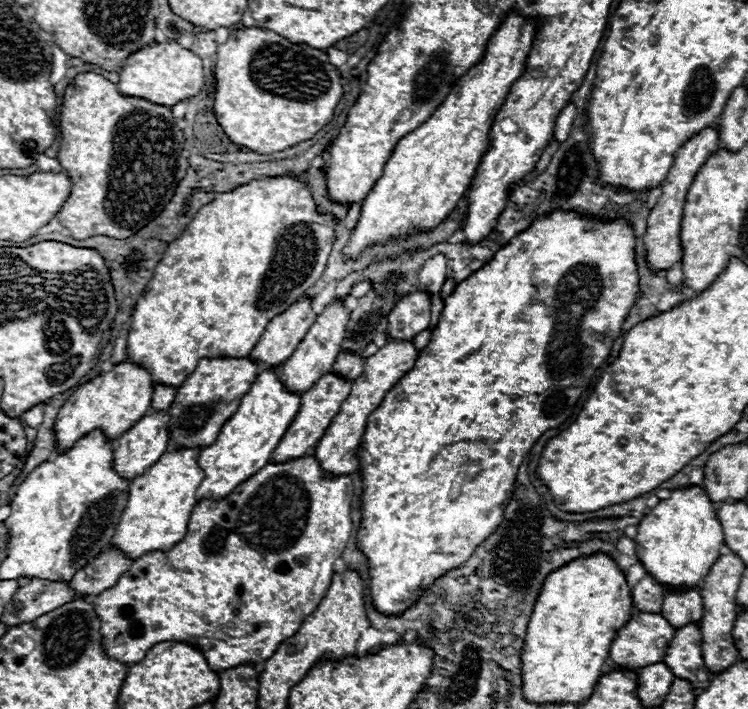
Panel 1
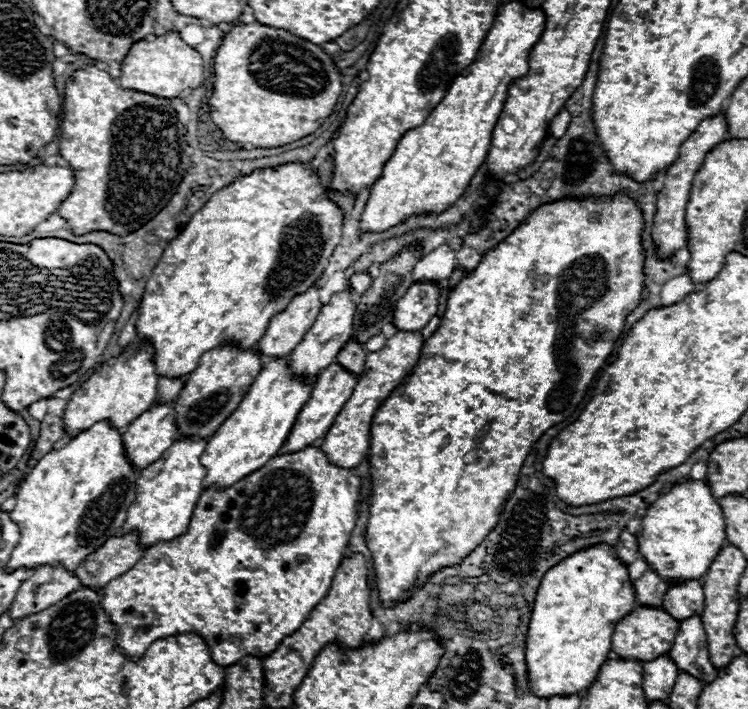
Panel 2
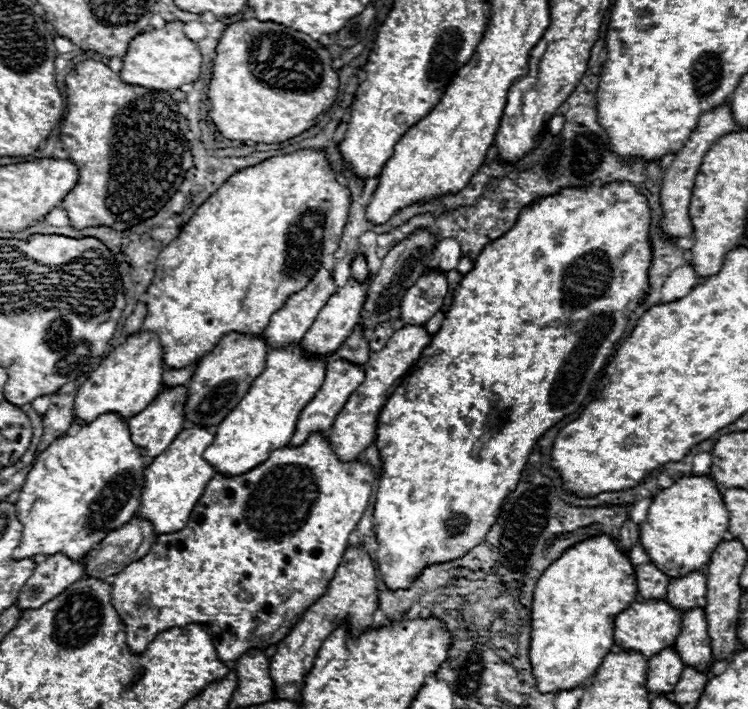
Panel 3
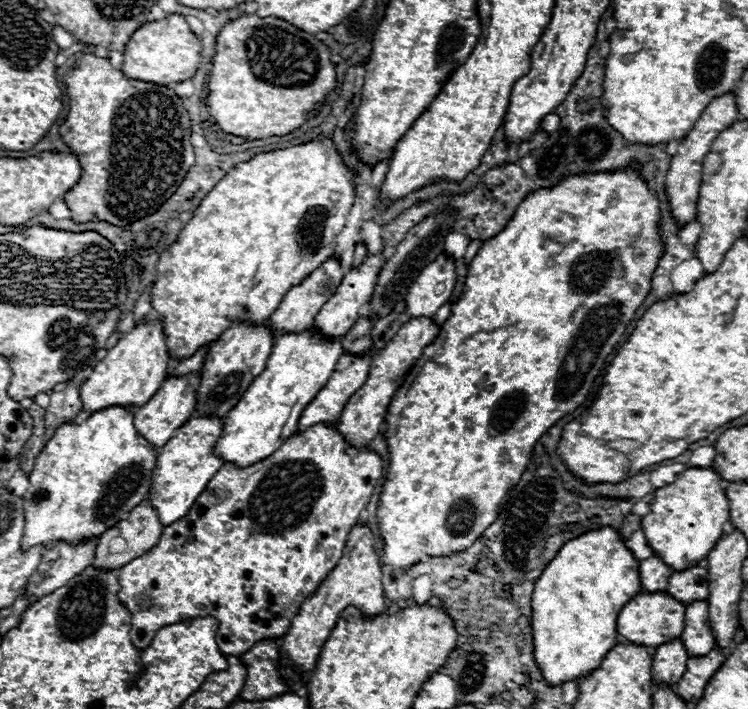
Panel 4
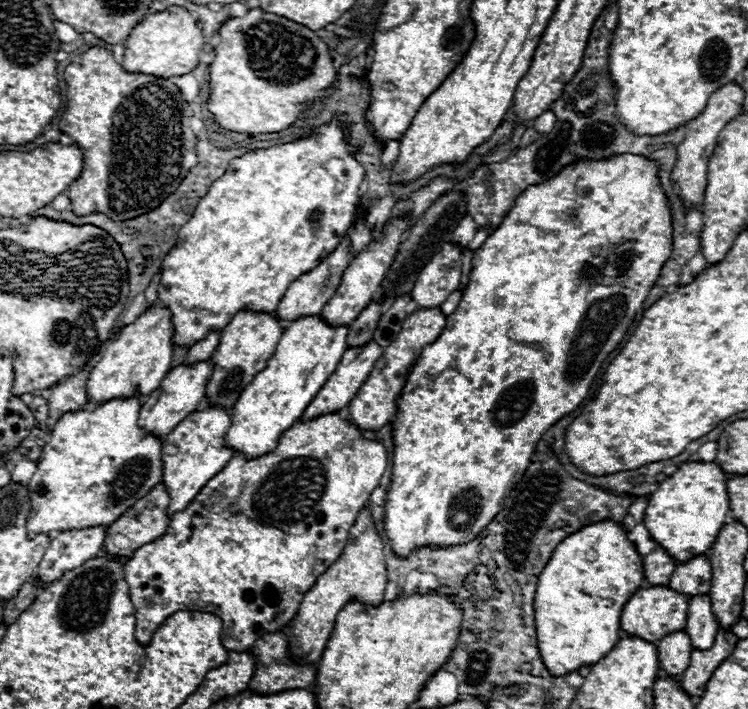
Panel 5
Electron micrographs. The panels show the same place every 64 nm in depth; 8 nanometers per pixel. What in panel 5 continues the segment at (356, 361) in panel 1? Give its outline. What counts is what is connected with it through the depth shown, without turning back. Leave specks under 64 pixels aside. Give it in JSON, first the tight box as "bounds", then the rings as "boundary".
{"bounds":[348,302,382,348],"boundary":[[[372,302],[368,308],[362,310],[362,314],[352,322],[352,326],[348,328],[348,348],[356,348],[356,346],[364,346],[372,340],[372,332],[378,324],[378,318],[382,314],[382,306],[380,302]]]}

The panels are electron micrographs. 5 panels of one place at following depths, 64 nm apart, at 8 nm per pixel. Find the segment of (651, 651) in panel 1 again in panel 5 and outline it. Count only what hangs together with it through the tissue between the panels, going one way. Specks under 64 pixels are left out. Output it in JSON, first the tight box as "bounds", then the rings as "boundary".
{"bounds":[620,586,688,642],"boundary":[[[644,586],[632,594],[632,598],[624,604],[620,614],[620,628],[628,636],[642,638],[646,642],[660,642],[666,634],[684,630],[686,626],[686,610],[688,598],[670,590],[668,586]]]}

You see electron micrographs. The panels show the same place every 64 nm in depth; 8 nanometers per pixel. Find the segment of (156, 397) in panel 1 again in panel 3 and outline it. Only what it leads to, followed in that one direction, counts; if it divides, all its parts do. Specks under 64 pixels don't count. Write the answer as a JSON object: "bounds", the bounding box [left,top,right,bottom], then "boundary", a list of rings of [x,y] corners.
{"bounds":[162,364,196,388],"boundary":[[[196,364],[194,366],[188,366],[184,370],[164,370],[164,374],[162,374],[162,386],[164,388],[174,388],[174,386],[188,384],[194,368],[196,368]]]}

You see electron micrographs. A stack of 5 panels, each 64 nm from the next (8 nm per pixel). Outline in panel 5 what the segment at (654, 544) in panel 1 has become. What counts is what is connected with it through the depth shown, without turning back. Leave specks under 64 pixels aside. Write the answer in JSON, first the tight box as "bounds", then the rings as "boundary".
{"bounds":[644,462,730,564],"boundary":[[[684,462],[650,496],[644,526],[650,536],[676,560],[676,564],[708,552],[718,538],[730,510],[726,480],[726,474],[714,462]]]}

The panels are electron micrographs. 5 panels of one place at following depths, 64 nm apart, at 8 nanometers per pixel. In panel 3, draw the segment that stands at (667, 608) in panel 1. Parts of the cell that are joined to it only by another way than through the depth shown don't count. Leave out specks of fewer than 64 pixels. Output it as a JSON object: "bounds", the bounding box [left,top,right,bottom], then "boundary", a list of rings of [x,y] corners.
{"bounds":[664,572,706,614],"boundary":[[[702,572],[688,574],[684,578],[672,578],[668,584],[668,594],[664,598],[670,606],[686,614],[692,608],[706,606],[706,578]]]}

